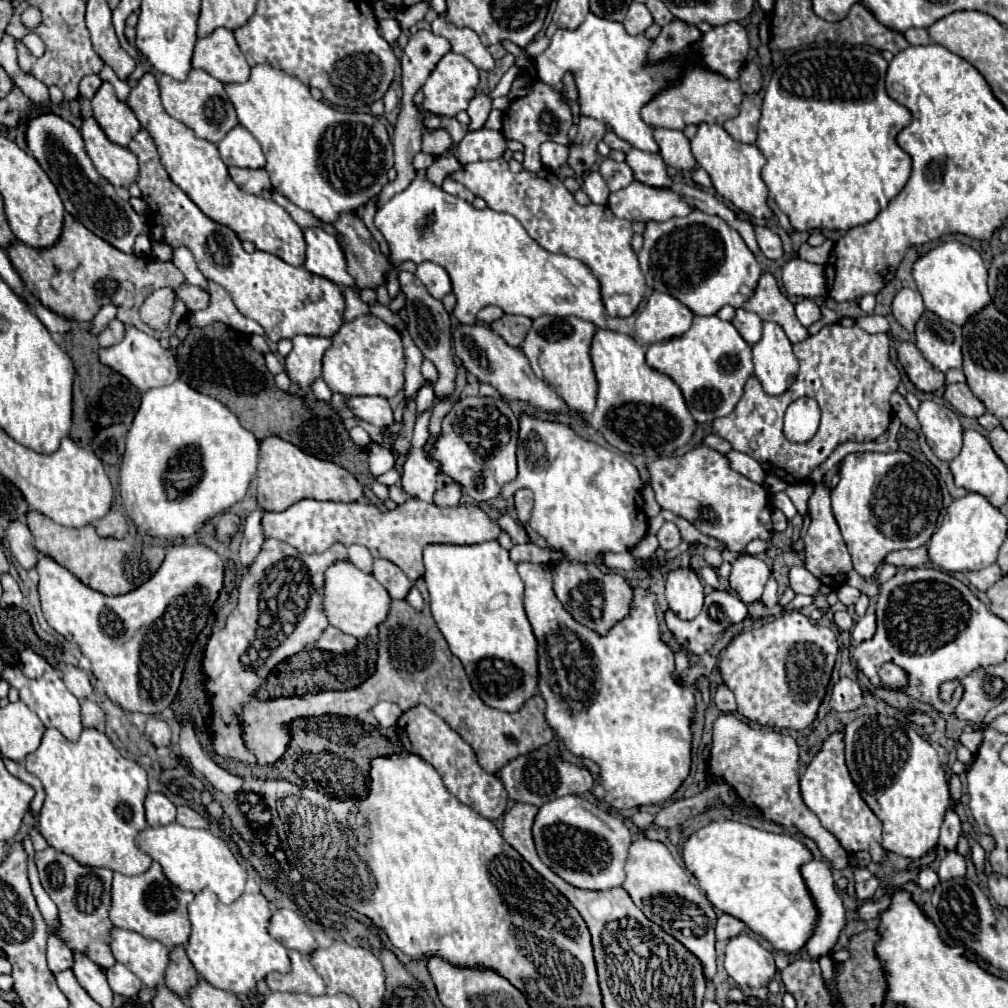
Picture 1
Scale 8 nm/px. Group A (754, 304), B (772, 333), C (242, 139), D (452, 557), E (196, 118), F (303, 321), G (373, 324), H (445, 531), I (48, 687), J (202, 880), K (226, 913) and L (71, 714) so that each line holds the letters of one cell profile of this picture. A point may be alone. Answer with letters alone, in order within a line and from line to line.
A
B
C
D
E
F
G
H
I L
J
K

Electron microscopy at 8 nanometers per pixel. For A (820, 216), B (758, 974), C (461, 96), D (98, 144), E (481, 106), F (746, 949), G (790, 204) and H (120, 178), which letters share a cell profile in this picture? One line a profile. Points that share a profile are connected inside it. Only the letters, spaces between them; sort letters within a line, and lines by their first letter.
A G
B F
C
D H
E

